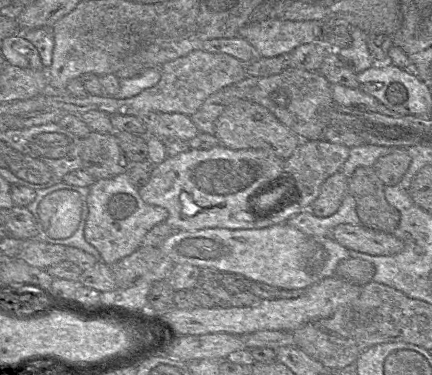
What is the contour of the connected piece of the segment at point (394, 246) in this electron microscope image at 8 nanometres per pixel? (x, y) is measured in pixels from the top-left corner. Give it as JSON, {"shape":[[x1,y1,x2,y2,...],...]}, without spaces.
{"shape":[[341,224,330,236,348,250,369,255,394,255,404,249,404,242,393,233,382,232,364,225]]}

